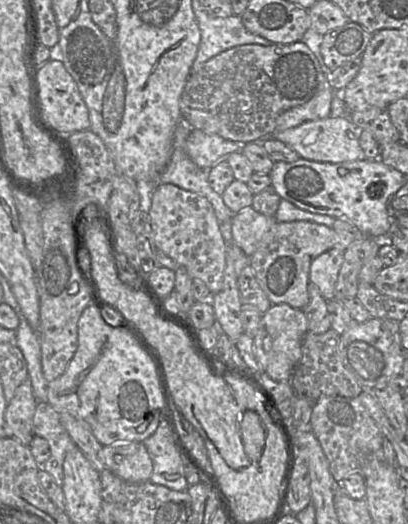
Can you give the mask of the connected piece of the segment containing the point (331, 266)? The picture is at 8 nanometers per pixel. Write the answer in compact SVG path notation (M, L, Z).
M331 248L316 257L310 265L309 283L317 285L326 300L331 300L334 296L338 274L344 261L344 250Z

